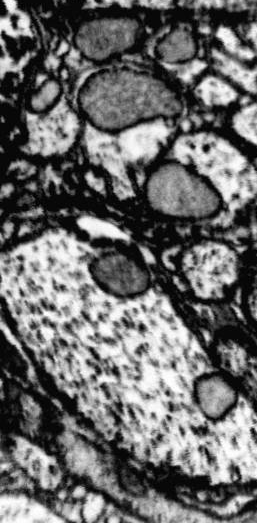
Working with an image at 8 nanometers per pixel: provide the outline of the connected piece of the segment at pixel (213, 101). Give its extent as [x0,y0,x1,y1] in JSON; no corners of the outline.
[192,71,240,109]

